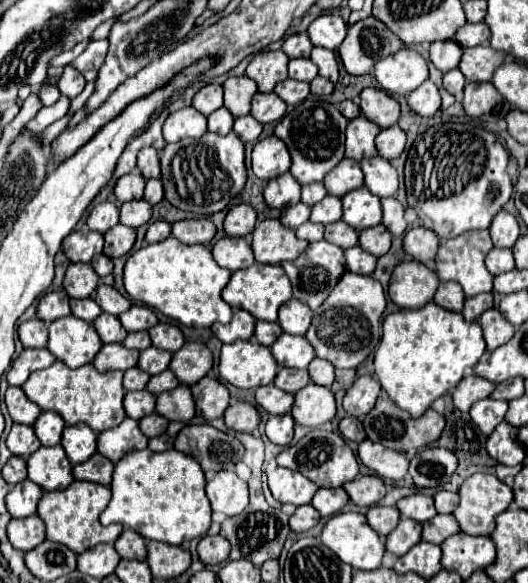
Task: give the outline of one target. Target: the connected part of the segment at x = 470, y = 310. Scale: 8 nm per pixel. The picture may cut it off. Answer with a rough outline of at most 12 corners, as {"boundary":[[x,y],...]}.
{"boundary":[[492,293],[466,297],[462,315],[476,321],[492,309]]}

